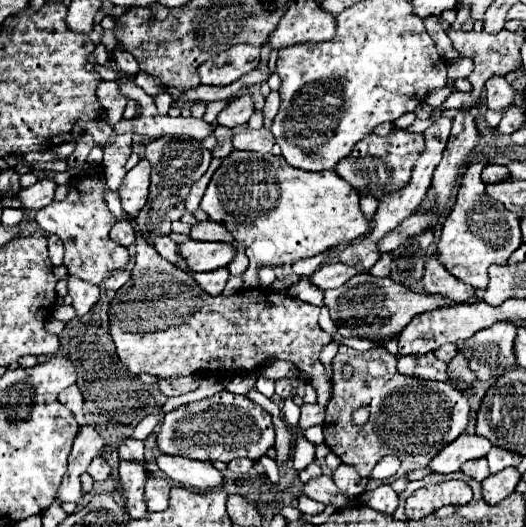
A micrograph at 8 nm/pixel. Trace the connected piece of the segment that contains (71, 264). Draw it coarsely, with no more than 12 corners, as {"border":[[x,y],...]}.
{"border":[[99,171],[71,177],[63,201],[35,213],[61,237],[63,265],[99,285],[127,265]]}

